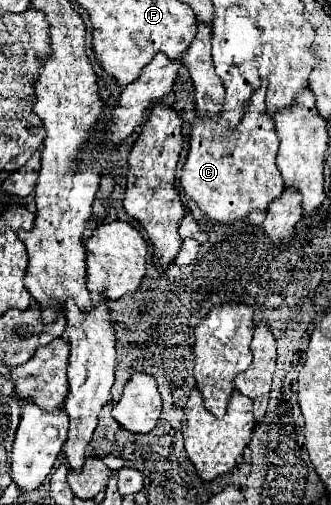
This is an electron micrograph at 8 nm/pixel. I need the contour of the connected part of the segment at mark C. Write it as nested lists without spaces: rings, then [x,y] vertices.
[[[266,83],[252,93],[244,117],[236,127],[230,127],[222,115],[218,115],[218,119],[202,119],[198,115],[192,123],[190,151],[182,169],[182,187],[188,197],[218,223],[232,223],[254,209],[266,209],[268,203],[284,191],[284,181],[276,167],[278,137],[264,97]]]

